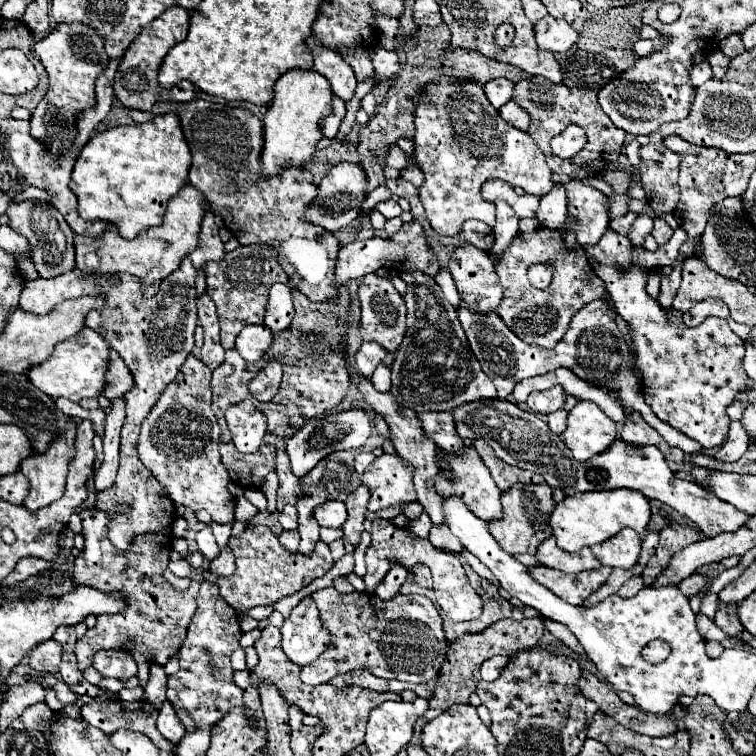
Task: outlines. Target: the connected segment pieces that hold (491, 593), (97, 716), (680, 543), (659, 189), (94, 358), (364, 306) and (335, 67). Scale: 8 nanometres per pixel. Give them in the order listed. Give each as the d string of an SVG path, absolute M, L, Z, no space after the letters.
M461 558L461 562L463 562L463 566L465 566L465 570L467 570L467 576L469 576L473 588L479 592L479 596L483 598L485 604L483 604L483 614L481 614L477 620L471 620L471 622L459 622L459 624L457 624L457 622L451 622L449 618L442 618L445 636L447 636L449 642L457 640L457 638L463 636L463 634L479 634L479 632L483 632L485 628L489 628L491 624L495 624L495 622L501 620L501 618L525 620L525 618L539 616L539 612L537 612L535 608L531 608L531 606L517 608L517 606L509 604L507 600L503 600L503 598L499 596L497 588L495 588L489 580L477 576L477 574L465 564L463 558Z
M91 700L81 708L83 720L97 726L103 732L115 732L119 728L139 730L145 736L153 740L155 746L175 752L175 744L171 744L155 726L157 710L151 702L139 700L139 702L123 702L123 700L111 700L111 702L99 702Z
M671 524L667 528L663 528L659 532L659 546L657 546L655 554L651 556L651 560L647 562L647 566L643 568L643 574L641 574L643 584L651 586L661 576L661 572L669 566L673 554L697 540L699 540L699 534L689 526Z
M663 144L641 146L641 184L655 212L673 212L679 202L679 156Z
M85 328L77 336L57 344L51 358L45 360L43 364L35 364L27 372L27 376L35 388L39 388L41 392L47 392L51 398L65 396L73 402L79 402L81 398L103 394L109 360L111 360L111 348L109 348L107 340L97 330Z
M375 274L363 276L359 290L359 304L361 304L361 322L359 322L359 332L363 340L373 340L381 344L385 350L395 352L405 336L405 302L401 294L395 290L389 278L379 278Z
M313 36L307 38L307 46L311 48L311 54L315 60L315 72L319 72L321 76L325 76L331 82L333 92L343 102L349 102L357 88L353 68L349 68L349 64L343 60L343 56L339 52L331 52L323 44L317 44L317 40L313 40Z

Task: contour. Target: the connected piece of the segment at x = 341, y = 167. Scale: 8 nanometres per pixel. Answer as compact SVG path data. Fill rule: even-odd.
M341 162L337 166L333 166L323 180L317 184L317 196L313 200L313 204L309 204L305 208L305 220L325 228L331 234L337 234L341 228L347 228L359 214L361 204L365 200L365 172L359 164L349 164L349 162Z

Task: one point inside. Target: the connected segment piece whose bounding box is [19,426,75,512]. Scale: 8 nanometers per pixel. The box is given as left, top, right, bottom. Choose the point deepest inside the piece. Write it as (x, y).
(46, 473)

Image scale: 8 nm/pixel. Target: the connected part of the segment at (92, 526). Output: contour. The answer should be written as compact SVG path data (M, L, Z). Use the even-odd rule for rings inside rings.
M99 508L81 510L83 538L85 548L75 558L73 564L73 584L89 586L101 590L103 594L123 596L125 608L117 614L97 616L97 626L89 628L83 638L75 644L75 654L79 660L79 670L93 666L93 656L99 650L125 650L125 644L131 644L141 652L151 664L165 664L183 644L187 636L189 622L197 610L199 582L191 582L187 590L177 592L171 584L165 582L163 570L169 564L171 534L145 534L133 540L127 552L117 552L107 538L107 516Z

